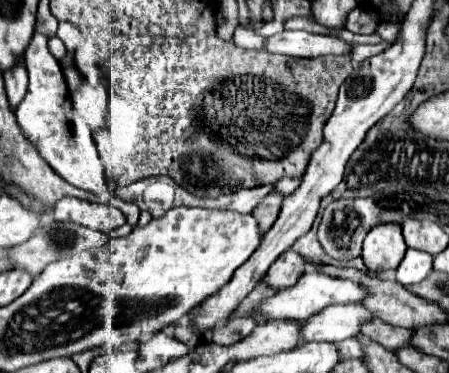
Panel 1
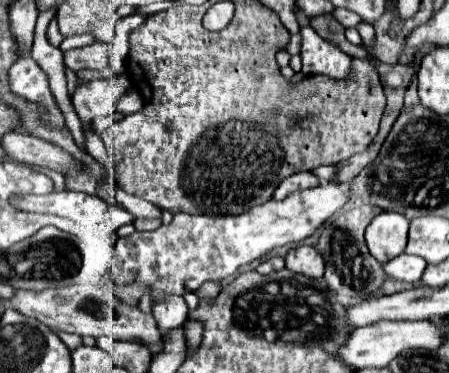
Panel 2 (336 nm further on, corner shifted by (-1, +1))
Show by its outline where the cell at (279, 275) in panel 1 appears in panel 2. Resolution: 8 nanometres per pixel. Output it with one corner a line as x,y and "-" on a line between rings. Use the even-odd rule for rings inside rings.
294,247
286,255
286,267
294,273
306,275
310,279
320,279
324,275
324,259
314,247

